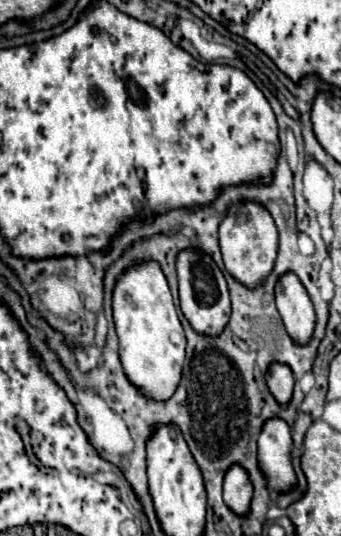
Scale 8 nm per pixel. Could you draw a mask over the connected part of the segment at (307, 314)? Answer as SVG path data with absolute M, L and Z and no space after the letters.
M285 274L275 288L277 310L283 318L285 330L291 340L299 346L307 344L315 330L315 310L313 304L295 274Z

